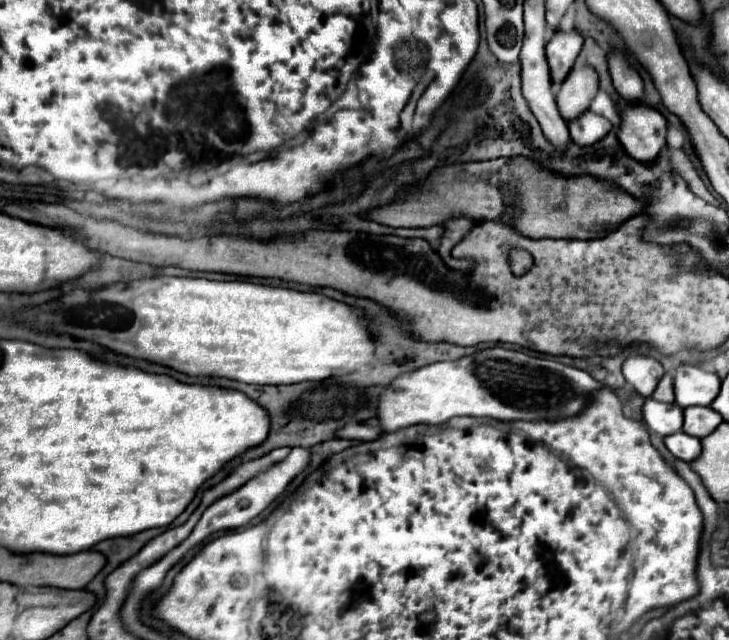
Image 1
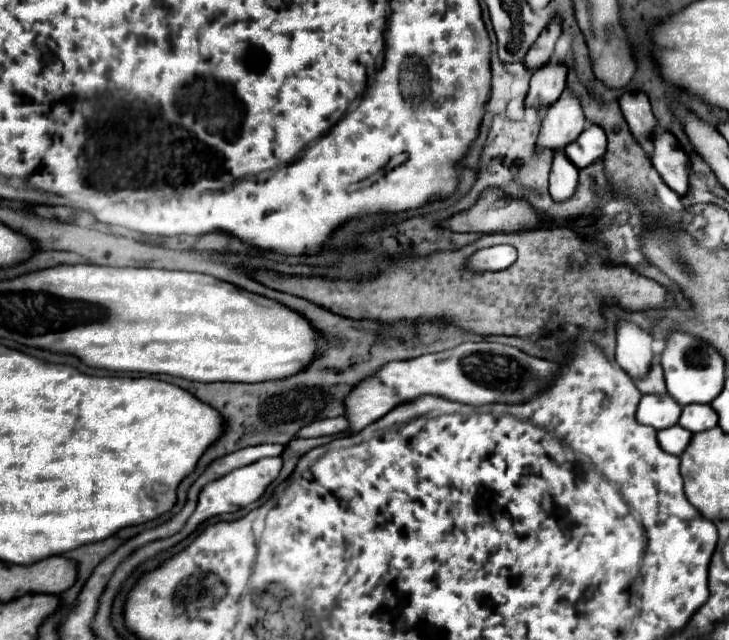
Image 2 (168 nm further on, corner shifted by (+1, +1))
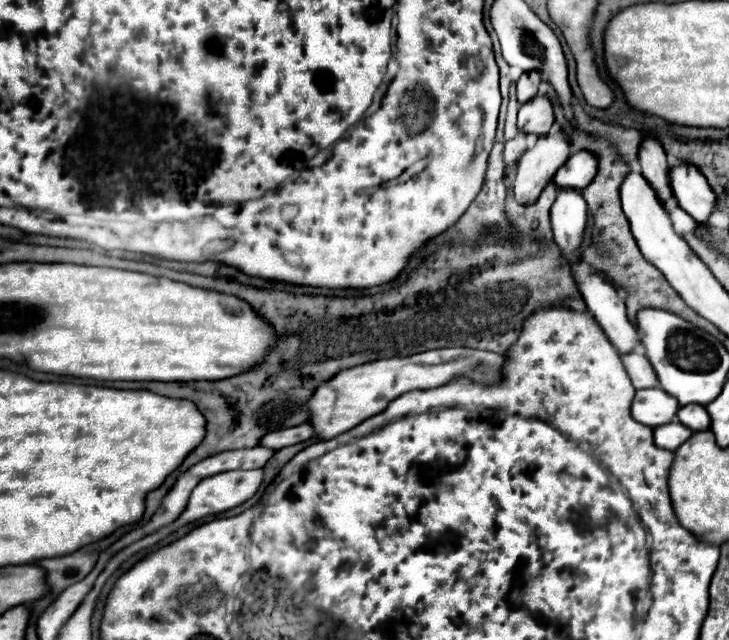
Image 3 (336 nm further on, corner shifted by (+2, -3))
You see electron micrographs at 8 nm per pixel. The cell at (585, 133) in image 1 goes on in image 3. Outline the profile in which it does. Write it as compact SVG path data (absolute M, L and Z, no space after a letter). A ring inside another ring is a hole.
M574 153L554 175L556 187L584 189L596 175L596 155L594 153Z

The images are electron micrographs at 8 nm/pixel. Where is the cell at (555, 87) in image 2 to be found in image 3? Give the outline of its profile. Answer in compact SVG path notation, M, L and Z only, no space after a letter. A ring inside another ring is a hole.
M546 95L534 97L520 105L518 111L518 129L524 133L546 135L554 123L554 109L552 101Z

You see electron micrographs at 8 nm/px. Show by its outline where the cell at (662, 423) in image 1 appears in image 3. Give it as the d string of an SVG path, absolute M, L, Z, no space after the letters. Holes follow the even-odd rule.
M642 389L636 391L636 397L632 401L632 417L634 421L648 425L648 427L660 427L668 421L676 419L680 405L676 399L672 399L662 389Z

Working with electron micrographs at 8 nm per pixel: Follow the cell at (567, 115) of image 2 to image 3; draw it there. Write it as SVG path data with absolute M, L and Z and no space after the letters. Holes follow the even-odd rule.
M554 125L548 135L540 137L536 145L520 157L518 175L514 181L516 201L522 205L534 203L554 173L568 161L568 157L568 139L564 137L564 131Z

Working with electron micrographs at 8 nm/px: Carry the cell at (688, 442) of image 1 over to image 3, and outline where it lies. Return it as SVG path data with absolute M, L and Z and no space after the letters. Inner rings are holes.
M672 421L668 425L660 425L654 429L654 443L660 449L676 451L690 435L692 435L692 431L686 429L684 425L680 425L680 421Z

